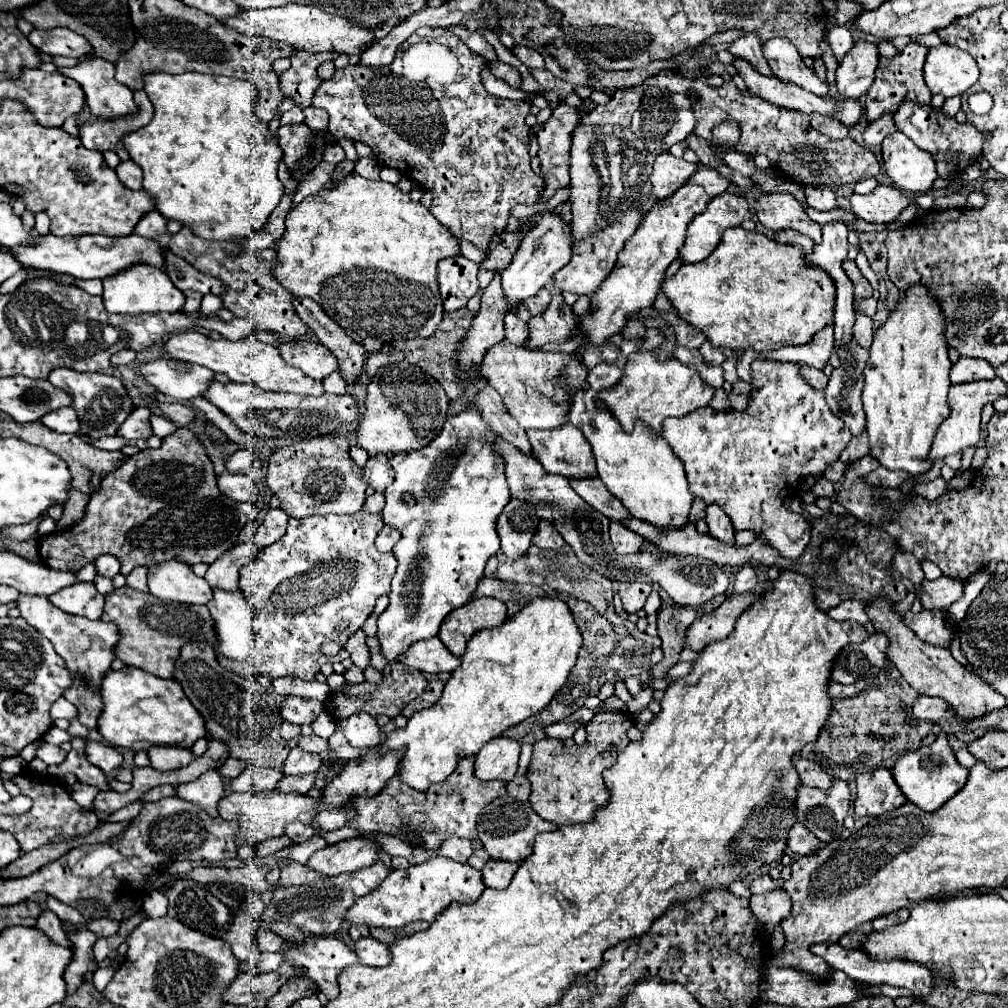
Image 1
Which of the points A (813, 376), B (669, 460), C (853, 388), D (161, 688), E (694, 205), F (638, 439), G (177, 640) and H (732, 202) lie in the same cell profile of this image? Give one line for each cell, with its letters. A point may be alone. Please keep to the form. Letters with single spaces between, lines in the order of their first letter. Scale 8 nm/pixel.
A
B F
C
D
E
G
H

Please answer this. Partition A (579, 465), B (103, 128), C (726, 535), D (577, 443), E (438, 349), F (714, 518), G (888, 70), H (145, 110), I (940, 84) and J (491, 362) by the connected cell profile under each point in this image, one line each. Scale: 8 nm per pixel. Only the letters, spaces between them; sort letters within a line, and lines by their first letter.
A D
B H
C F
E
G
I
J

